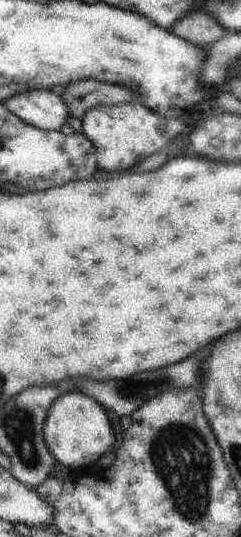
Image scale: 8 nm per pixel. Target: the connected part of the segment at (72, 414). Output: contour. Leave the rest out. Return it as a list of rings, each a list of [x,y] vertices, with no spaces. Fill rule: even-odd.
[[[83,394],[61,396],[47,412],[43,434],[44,441],[55,460],[70,471],[97,462],[107,450],[112,450],[115,442],[115,434],[106,409],[97,400]]]

